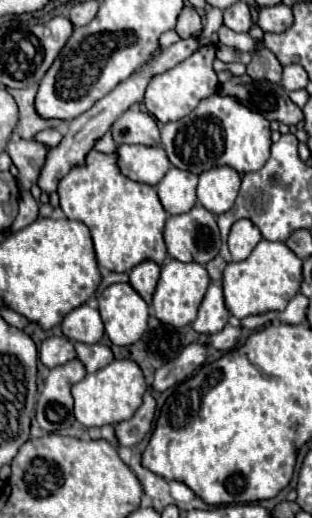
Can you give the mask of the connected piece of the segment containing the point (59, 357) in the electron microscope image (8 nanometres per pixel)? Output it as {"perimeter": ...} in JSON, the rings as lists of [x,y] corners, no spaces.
{"perimeter":[[[48,337],[40,347],[40,361],[46,367],[58,367],[76,357],[74,345],[68,337]]]}

